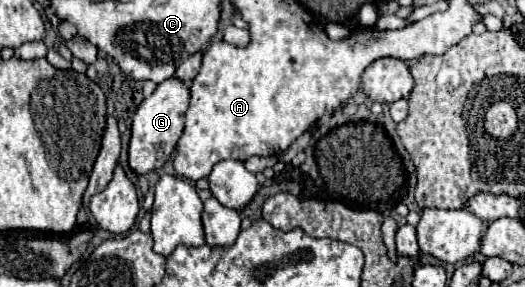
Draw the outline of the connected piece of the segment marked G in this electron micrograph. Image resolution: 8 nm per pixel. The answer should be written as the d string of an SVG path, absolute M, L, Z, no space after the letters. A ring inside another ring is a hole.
M176 77L162 81L156 87L156 91L140 103L140 107L132 117L132 139L128 149L128 163L138 175L150 173L152 169L162 167L170 159L184 131L184 113L188 111L188 105L190 105L190 87Z

